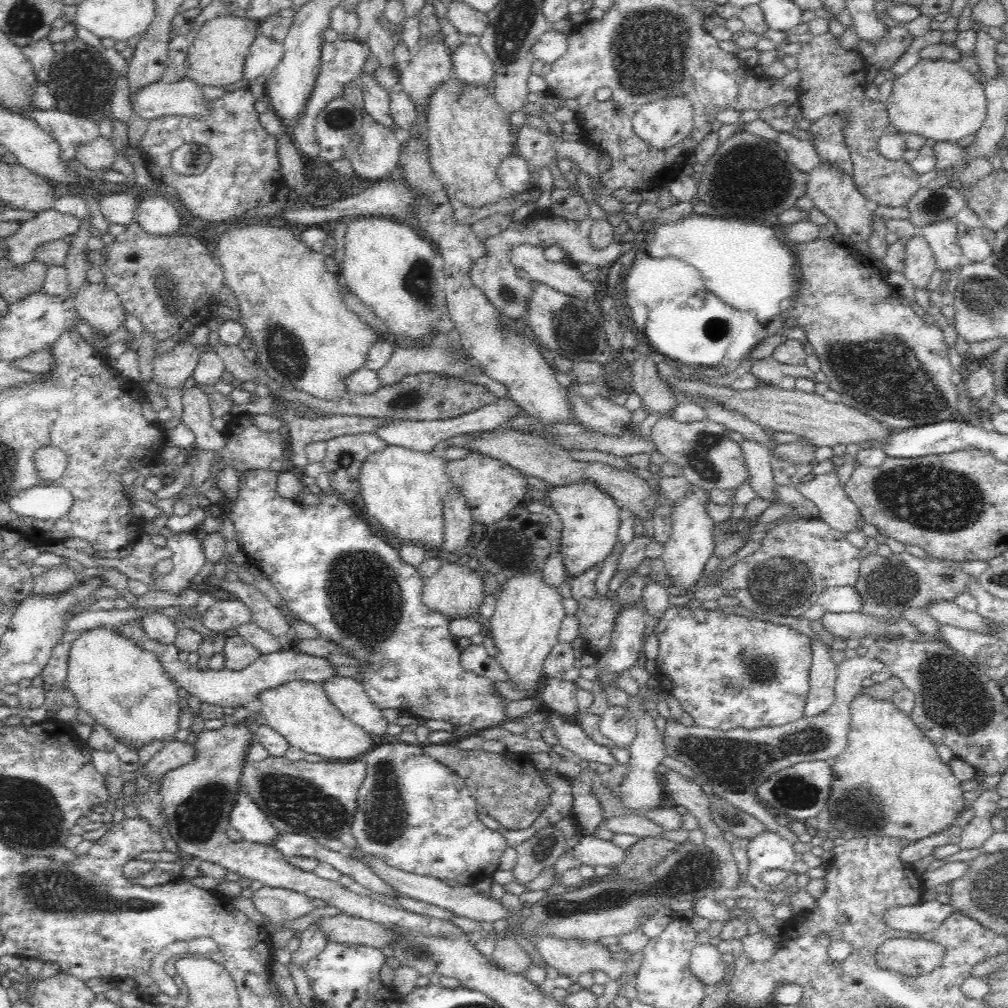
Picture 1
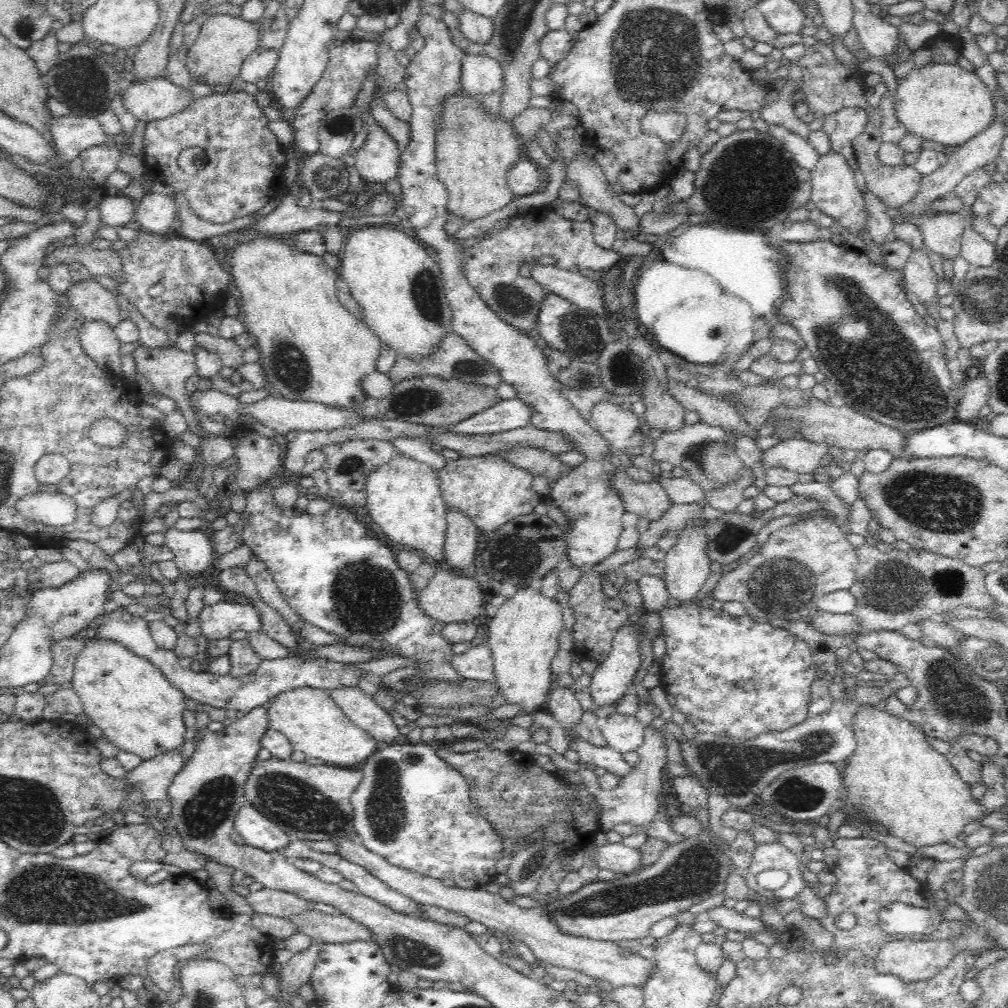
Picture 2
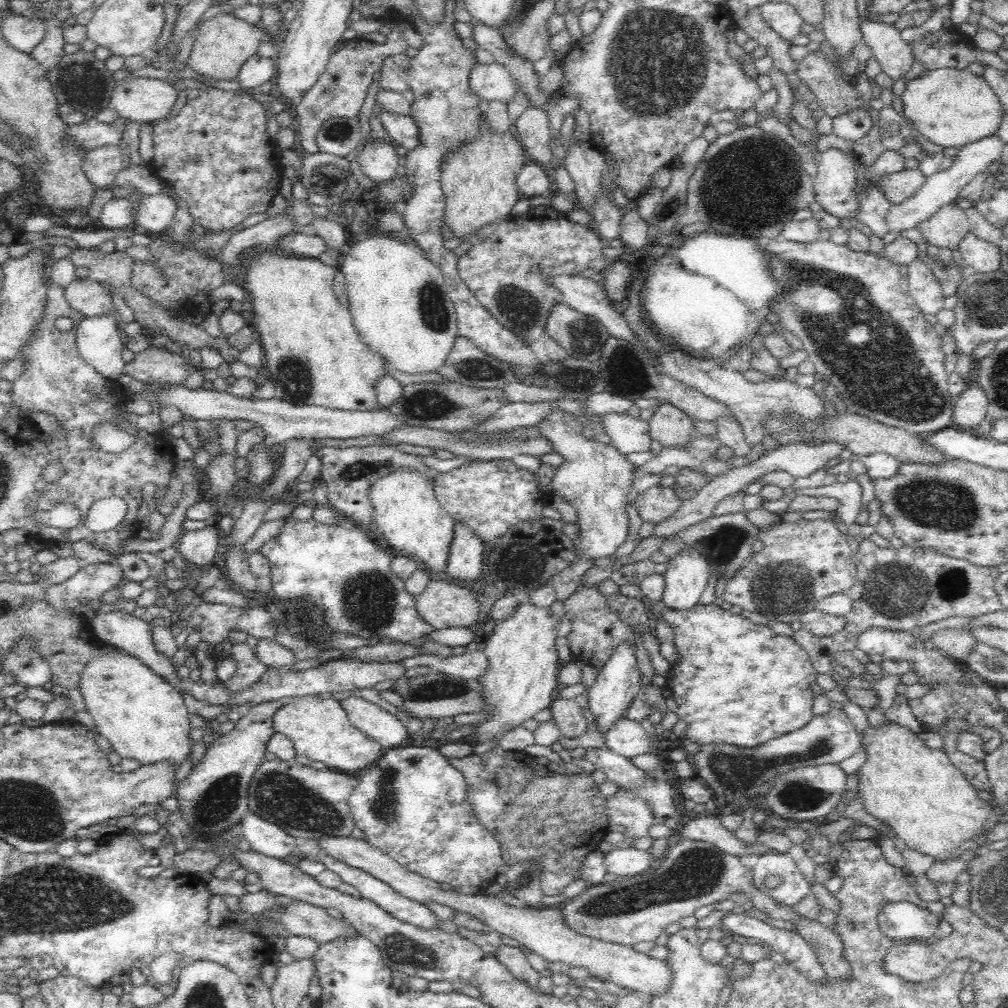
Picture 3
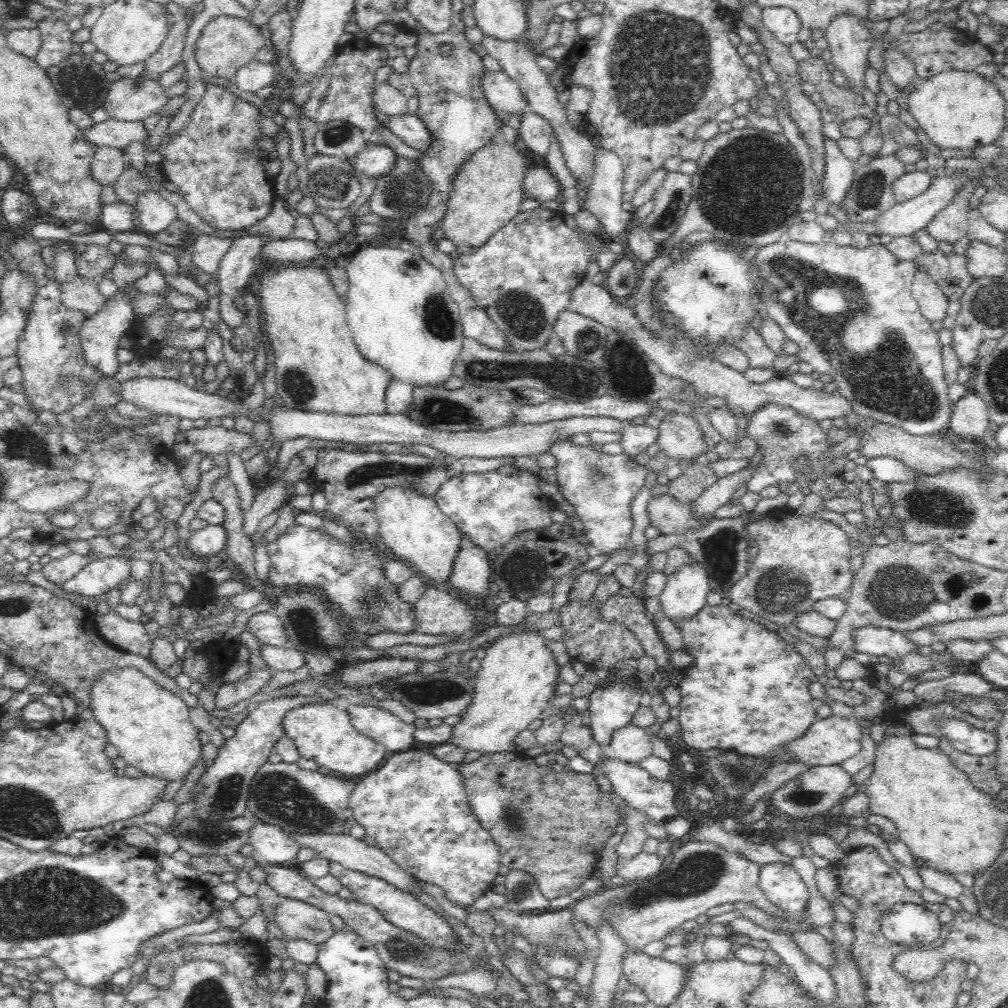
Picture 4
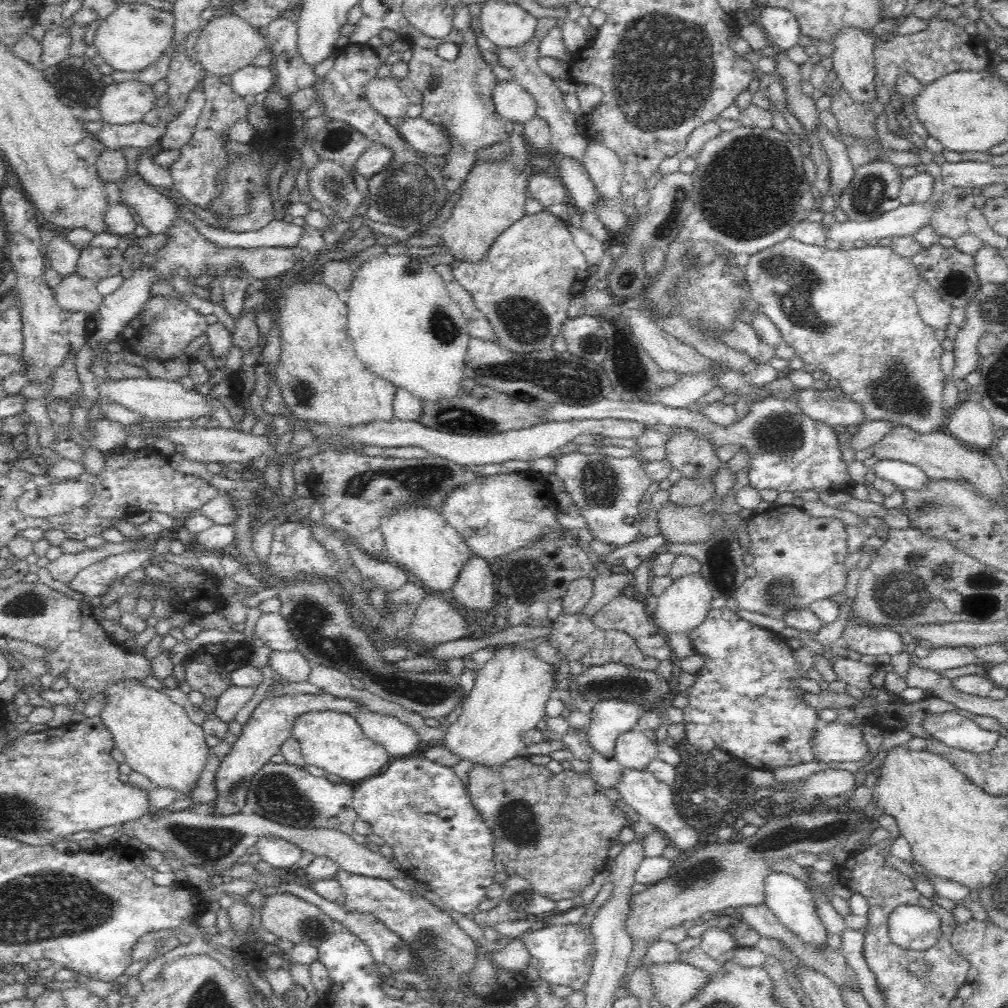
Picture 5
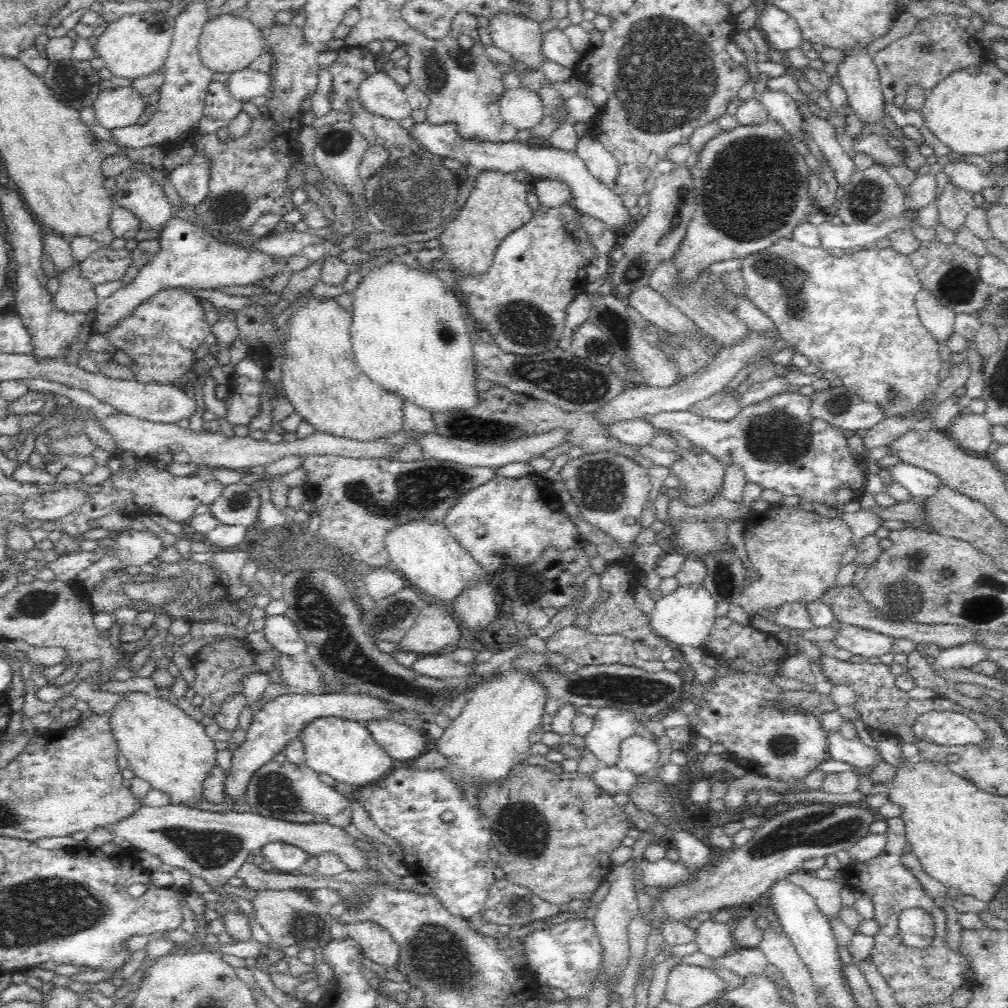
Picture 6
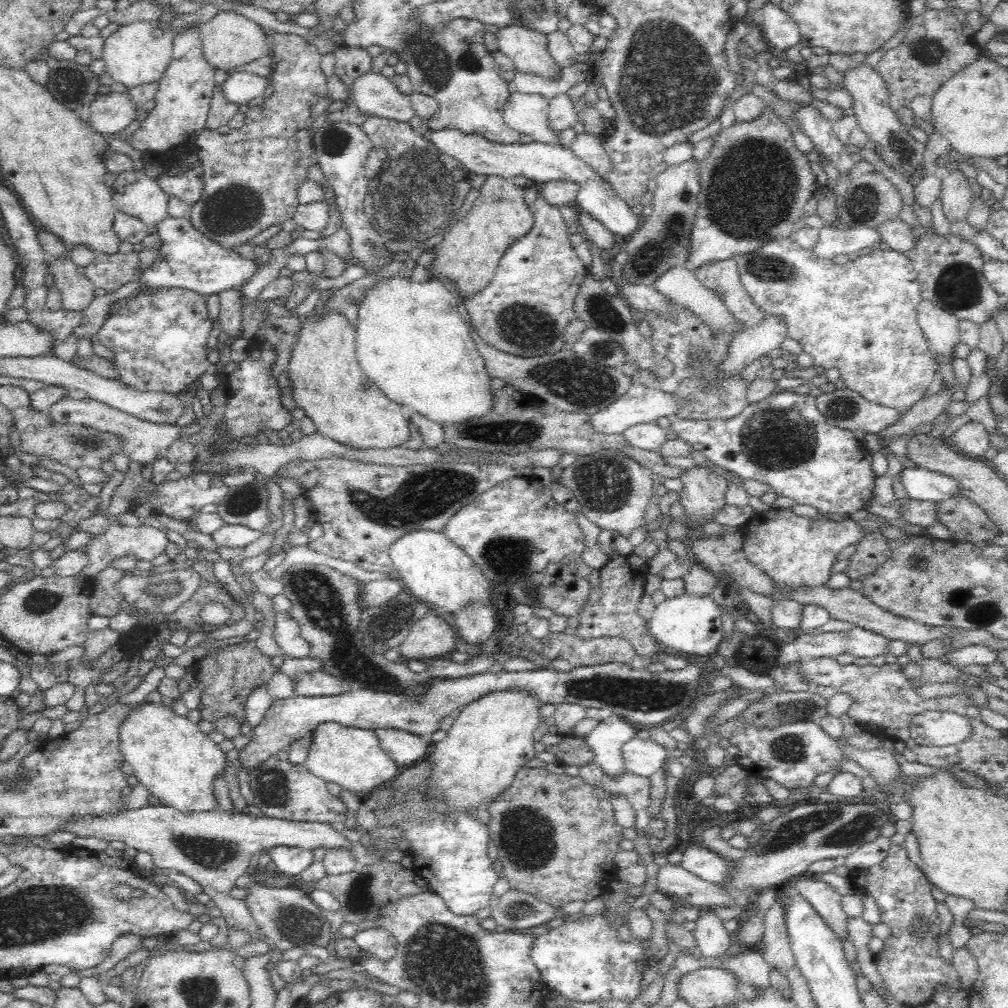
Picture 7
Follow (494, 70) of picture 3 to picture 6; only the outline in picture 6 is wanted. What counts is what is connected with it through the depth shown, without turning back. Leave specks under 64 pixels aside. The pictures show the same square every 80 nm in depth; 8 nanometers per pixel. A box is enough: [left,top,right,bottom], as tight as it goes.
[498,85,544,130]

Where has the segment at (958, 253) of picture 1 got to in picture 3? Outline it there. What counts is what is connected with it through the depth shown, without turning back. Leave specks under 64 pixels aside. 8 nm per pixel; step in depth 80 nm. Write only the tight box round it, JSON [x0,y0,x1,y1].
[917,204,970,251]

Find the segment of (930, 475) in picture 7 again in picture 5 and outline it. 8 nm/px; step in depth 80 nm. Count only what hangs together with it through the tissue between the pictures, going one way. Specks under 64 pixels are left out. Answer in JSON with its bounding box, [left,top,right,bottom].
[870,459,928,489]

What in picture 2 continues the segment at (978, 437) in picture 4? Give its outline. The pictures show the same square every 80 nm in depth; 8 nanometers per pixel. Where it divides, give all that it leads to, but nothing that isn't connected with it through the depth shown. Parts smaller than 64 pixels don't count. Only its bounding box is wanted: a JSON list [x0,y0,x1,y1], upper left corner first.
[955,373,990,422]

